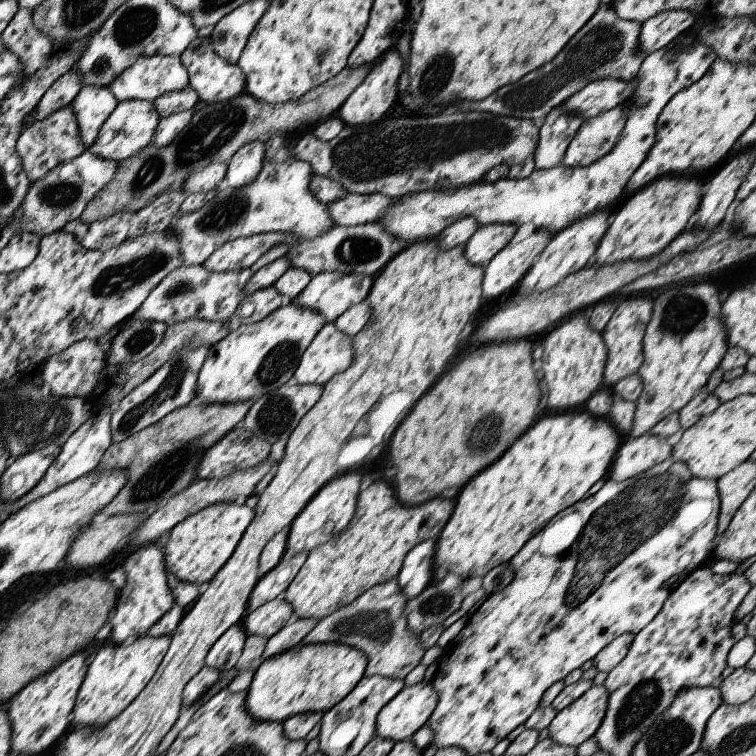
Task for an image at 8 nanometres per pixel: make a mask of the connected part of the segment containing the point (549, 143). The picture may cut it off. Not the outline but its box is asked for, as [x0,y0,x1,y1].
[534,107,583,169]

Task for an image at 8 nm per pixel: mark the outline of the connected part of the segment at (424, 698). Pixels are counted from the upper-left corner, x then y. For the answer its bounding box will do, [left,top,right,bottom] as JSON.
[376,680,438,744]

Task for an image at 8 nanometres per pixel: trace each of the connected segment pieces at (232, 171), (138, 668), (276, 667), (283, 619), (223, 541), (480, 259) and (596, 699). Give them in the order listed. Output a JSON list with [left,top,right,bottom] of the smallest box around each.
[[222,141,264,188],[72,635,172,726],[247,643,368,722],[241,594,293,639],[162,500,255,583],[465,223,518,267],[549,685,609,747]]

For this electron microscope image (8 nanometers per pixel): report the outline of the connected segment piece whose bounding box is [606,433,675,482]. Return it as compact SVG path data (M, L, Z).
M652 433L643 434L637 439L625 438L606 479L622 482L664 462L673 453L674 440Z

